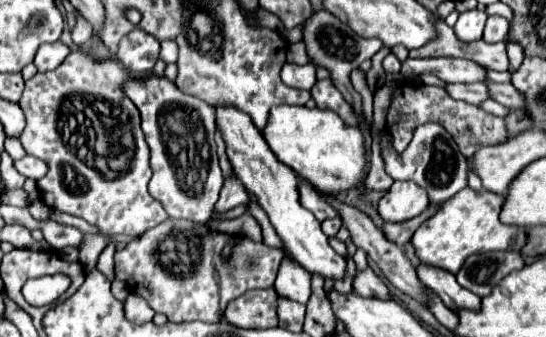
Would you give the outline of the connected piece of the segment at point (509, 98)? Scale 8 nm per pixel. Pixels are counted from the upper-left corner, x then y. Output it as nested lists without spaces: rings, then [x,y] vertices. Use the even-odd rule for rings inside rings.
[[[483,80],[487,90],[489,90],[489,98],[493,98],[495,102],[503,104],[503,106],[511,106],[517,110],[525,110],[525,100],[521,98],[521,94],[517,94],[517,90],[513,90],[513,84],[497,84],[491,80]]]

